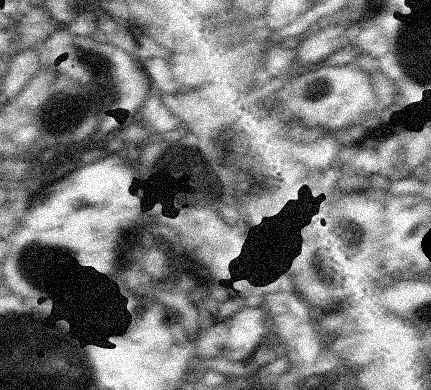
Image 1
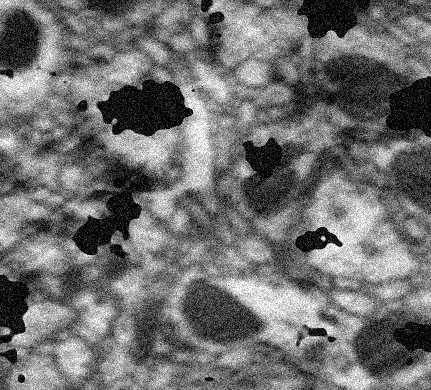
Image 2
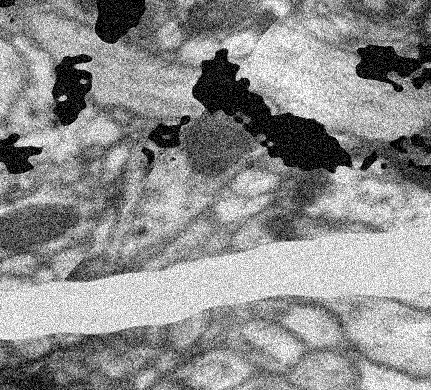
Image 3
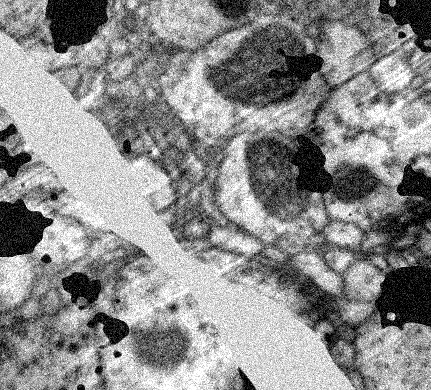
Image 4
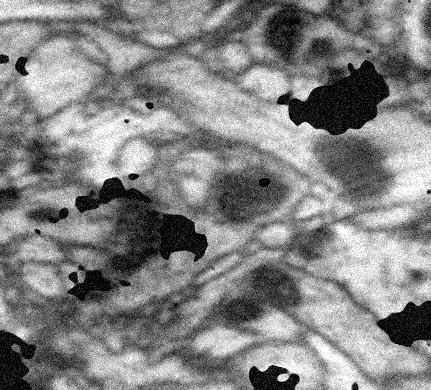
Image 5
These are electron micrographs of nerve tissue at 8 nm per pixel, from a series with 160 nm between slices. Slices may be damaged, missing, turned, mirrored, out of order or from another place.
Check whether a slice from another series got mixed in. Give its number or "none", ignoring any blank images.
4

